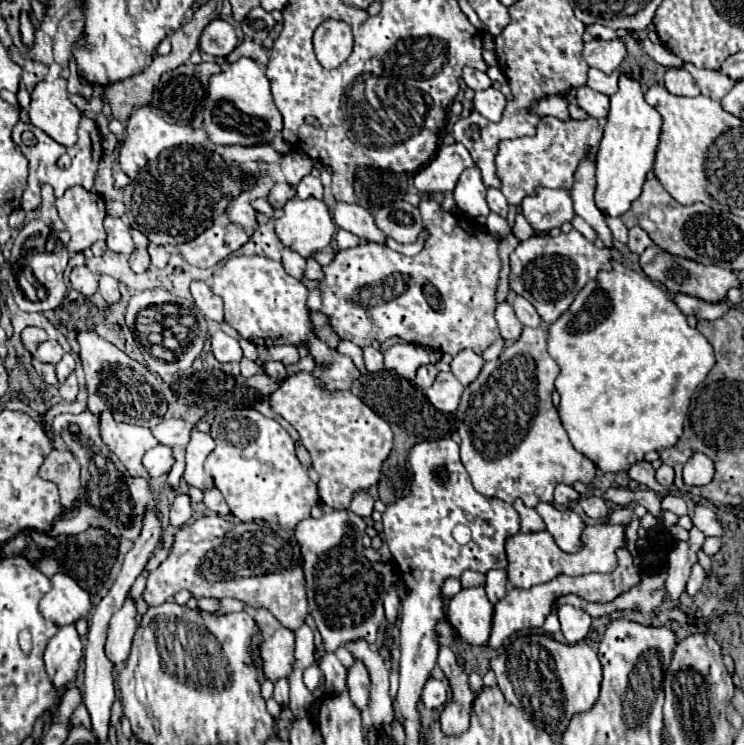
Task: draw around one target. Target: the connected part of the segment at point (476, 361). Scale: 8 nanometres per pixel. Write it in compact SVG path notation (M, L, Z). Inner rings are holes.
M465 349L465 351L461 351L461 353L457 353L457 355L453 357L453 361L451 361L451 371L453 371L453 375L459 379L459 383L461 383L463 387L467 387L469 383L473 383L473 381L477 379L477 375L479 375L483 363L485 363L485 361L481 359L481 355L477 355L477 353Z

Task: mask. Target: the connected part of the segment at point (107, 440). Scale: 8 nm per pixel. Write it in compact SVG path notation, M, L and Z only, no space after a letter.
M109 411L101 413L99 431L103 443L111 449L111 453L127 467L133 477L149 479L141 459L147 449L155 447L159 441L147 427L135 427L127 423L117 423Z

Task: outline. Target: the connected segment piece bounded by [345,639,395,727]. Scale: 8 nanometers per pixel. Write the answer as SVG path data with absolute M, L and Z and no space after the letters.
M353 639L345 643L345 649L353 651L353 657L363 661L371 677L371 697L369 705L361 711L363 727L389 725L395 719L391 697L389 697L389 669L381 659L379 651L373 651L365 639Z

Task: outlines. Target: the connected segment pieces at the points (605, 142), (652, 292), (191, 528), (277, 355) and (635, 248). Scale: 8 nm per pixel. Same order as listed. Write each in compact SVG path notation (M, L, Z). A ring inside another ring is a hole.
M621 75L618 86L617 93L611 97L611 109L597 155L595 205L609 217L625 215L631 209L631 203L641 195L647 171L653 167L661 133L661 115L645 103L641 85L627 75Z
M613 261L611 265L613 265L611 271L599 271L595 285L593 285L593 281L589 281L579 291L579 295L571 303L569 311L565 315L561 315L561 319L557 319L555 323L549 325L549 355L561 367L561 373L555 379L555 389L561 395L559 415L561 415L563 427L569 433L569 439L571 439L573 447L577 451L581 451L585 457L589 457L601 471L613 471L615 473L615 471L627 471L633 463L643 461L645 453L649 453L649 451L663 451L667 447L673 447L679 441L679 437L683 435L683 421L685 421L685 417L689 413L691 395L697 389L697 385L701 381L705 381L707 373L713 369L715 357L713 357L711 343L697 329L689 327L687 317L679 311L679 307L673 303L673 299L669 299L667 293L659 285L655 285L647 275L637 273L637 271L625 267L619 261Z
M209 515L181 527L175 535L175 543L171 549L173 549L171 555L147 577L147 587L143 593L147 605L161 605L169 601L179 589L187 589L197 599L199 597L215 597L215 599L233 597L247 603L249 607L269 609L281 625L303 625L305 617L309 615L303 555L301 555L299 543L295 541L293 531L289 529L271 527L267 523L257 523L257 521L233 523L233 521L225 521L219 515Z
M271 345L269 347L269 357L273 361L281 361L283 365L291 365L299 361L299 353L293 345Z
M633 227L633 229L629 229L629 243L627 243L627 247L629 247L633 253L641 255L651 243L653 243L653 241L649 239L649 235L647 235L641 227Z

